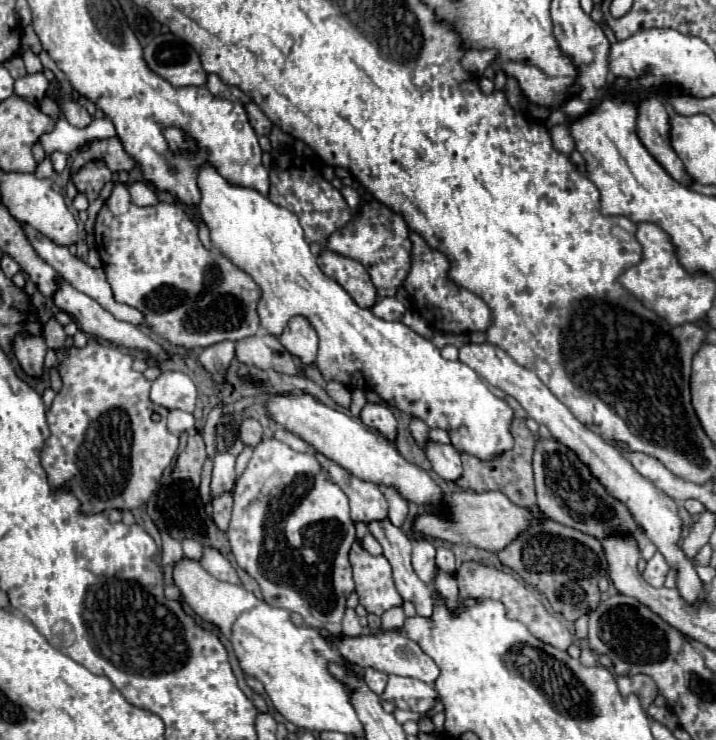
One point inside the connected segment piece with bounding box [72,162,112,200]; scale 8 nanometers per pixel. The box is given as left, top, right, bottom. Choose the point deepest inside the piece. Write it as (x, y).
(95, 175)

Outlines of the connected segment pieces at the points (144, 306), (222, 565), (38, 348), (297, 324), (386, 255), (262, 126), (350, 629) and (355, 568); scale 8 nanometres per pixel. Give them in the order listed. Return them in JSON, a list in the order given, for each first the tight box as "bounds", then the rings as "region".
[{"bounds":[94,184,260,350],"region":[[[116,184],[98,212],[94,236],[114,300],[138,308],[144,314],[144,324],[172,346],[182,346],[186,350],[206,348],[224,340],[236,342],[254,336],[260,330],[256,312],[260,300],[258,284],[224,254],[204,248],[198,240],[196,224],[176,204],[158,202],[154,206],[136,206],[130,202],[126,184]]]},{"bounds":[200,546,240,584],"region":[[[204,546],[200,564],[202,564],[204,570],[210,572],[214,578],[220,578],[220,580],[232,582],[232,584],[240,584],[240,578],[238,578],[238,574],[236,574],[236,570],[232,568],[232,564],[230,564],[228,558],[222,556],[216,548]]]},{"bounds":[14,336,48,378],"region":[[[16,336],[14,340],[14,354],[28,376],[36,376],[36,378],[42,376],[46,352],[48,346],[44,339],[38,336],[28,336],[28,338]]]},{"bounds":[280,316,318,366],"region":[[[294,316],[284,328],[280,336],[280,344],[288,350],[288,354],[296,356],[302,366],[310,366],[316,358],[318,336],[306,318]]]},{"bounds":[326,200,410,296],"region":[[[372,200],[370,204],[362,204],[358,216],[354,216],[348,226],[340,228],[338,232],[330,234],[326,240],[326,248],[358,260],[370,274],[378,296],[394,296],[396,290],[402,286],[408,266],[410,266],[410,242],[408,242],[408,226],[400,214],[394,214],[390,208],[384,206],[384,222],[382,222],[382,204]]]},{"bounds":[246,102,272,136],"region":[[[250,102],[250,104],[246,104],[246,112],[248,112],[250,124],[256,130],[256,134],[258,136],[268,136],[270,130],[272,130],[272,122],[262,114],[262,110],[254,102]]]},{"bounds":[342,608,360,636],"region":[[[348,608],[346,614],[344,614],[342,632],[346,636],[360,636],[360,622],[358,622],[358,616],[356,616],[356,612],[352,608]]]},{"bounds":[350,540,404,616],"region":[[[356,540],[350,548],[350,564],[358,600],[368,614],[382,616],[386,610],[404,604],[402,596],[394,588],[392,566],[384,554],[372,556],[366,552],[362,542]]]}]

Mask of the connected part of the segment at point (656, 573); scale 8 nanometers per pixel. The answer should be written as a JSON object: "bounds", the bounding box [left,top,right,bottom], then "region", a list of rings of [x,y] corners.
{"bounds":[644,552,670,588],"region":[[[656,552],[648,564],[646,564],[646,570],[644,570],[644,580],[648,584],[652,584],[654,588],[660,588],[664,584],[664,578],[666,578],[666,572],[670,570],[670,566],[664,562],[664,556],[660,552]]]}

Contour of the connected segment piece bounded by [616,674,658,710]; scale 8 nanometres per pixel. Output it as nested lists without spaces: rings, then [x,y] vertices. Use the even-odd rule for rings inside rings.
[[[644,674],[618,676],[616,682],[618,682],[618,690],[620,690],[622,694],[636,694],[644,710],[654,702],[654,698],[656,698],[656,694],[658,694],[656,682],[654,682],[652,678],[648,678],[648,676],[644,676]]]

